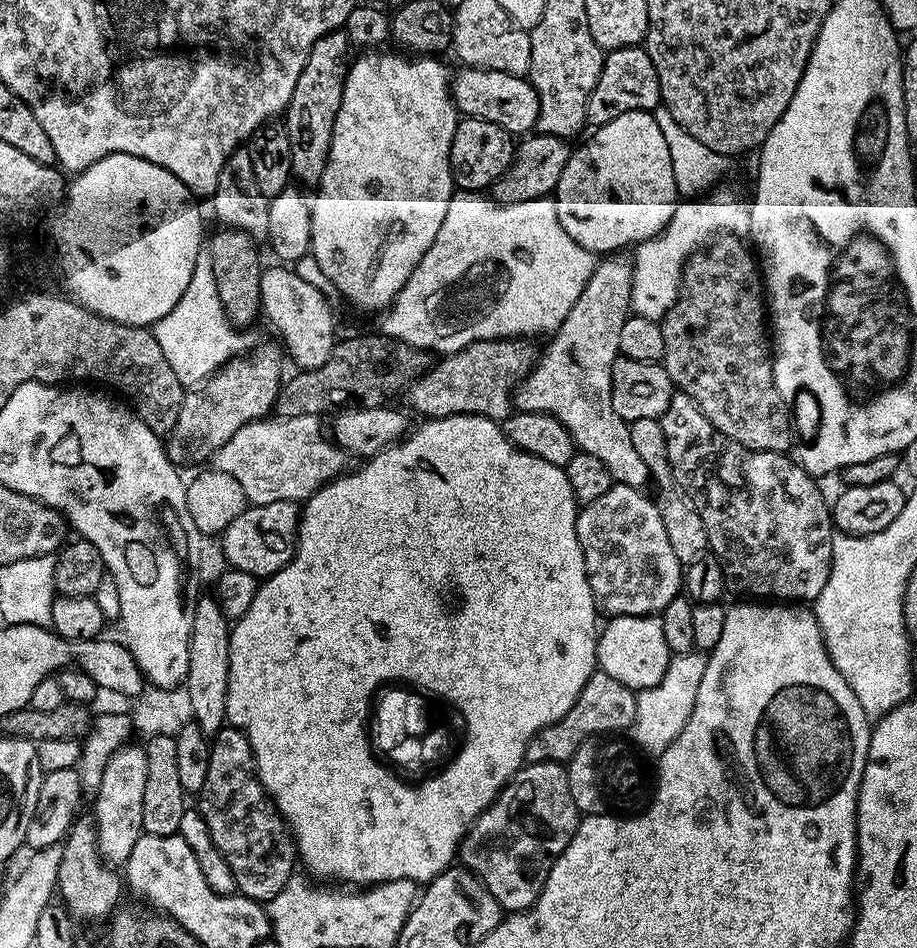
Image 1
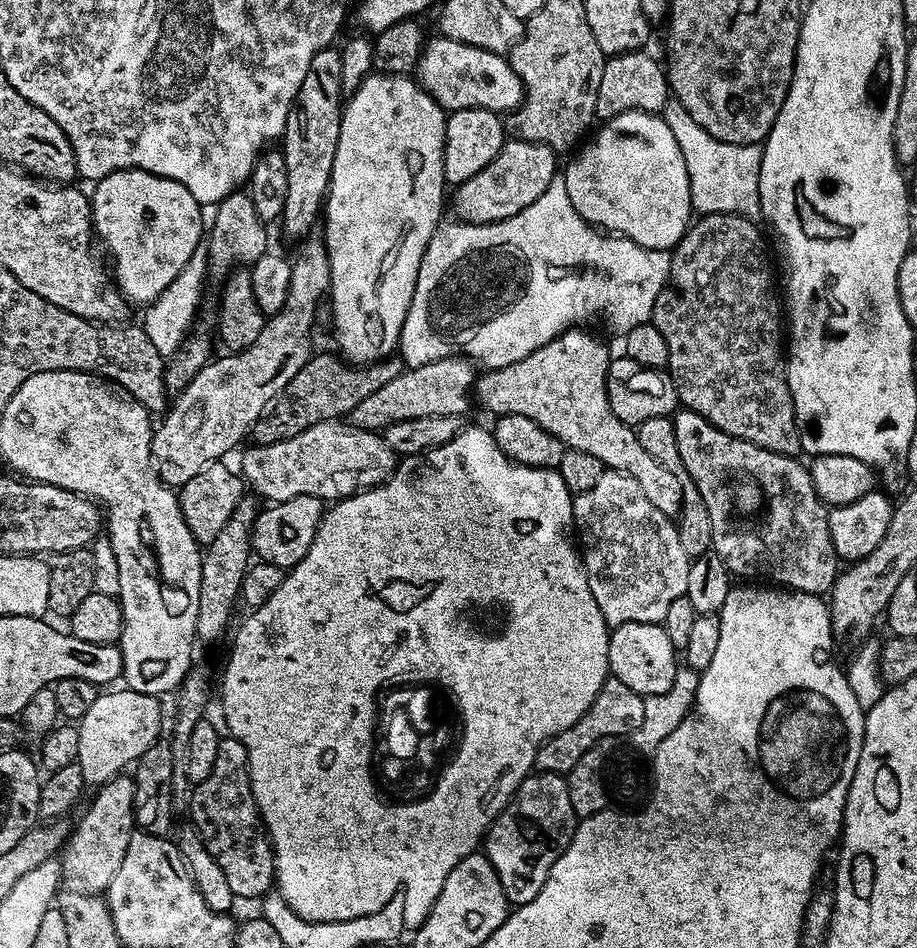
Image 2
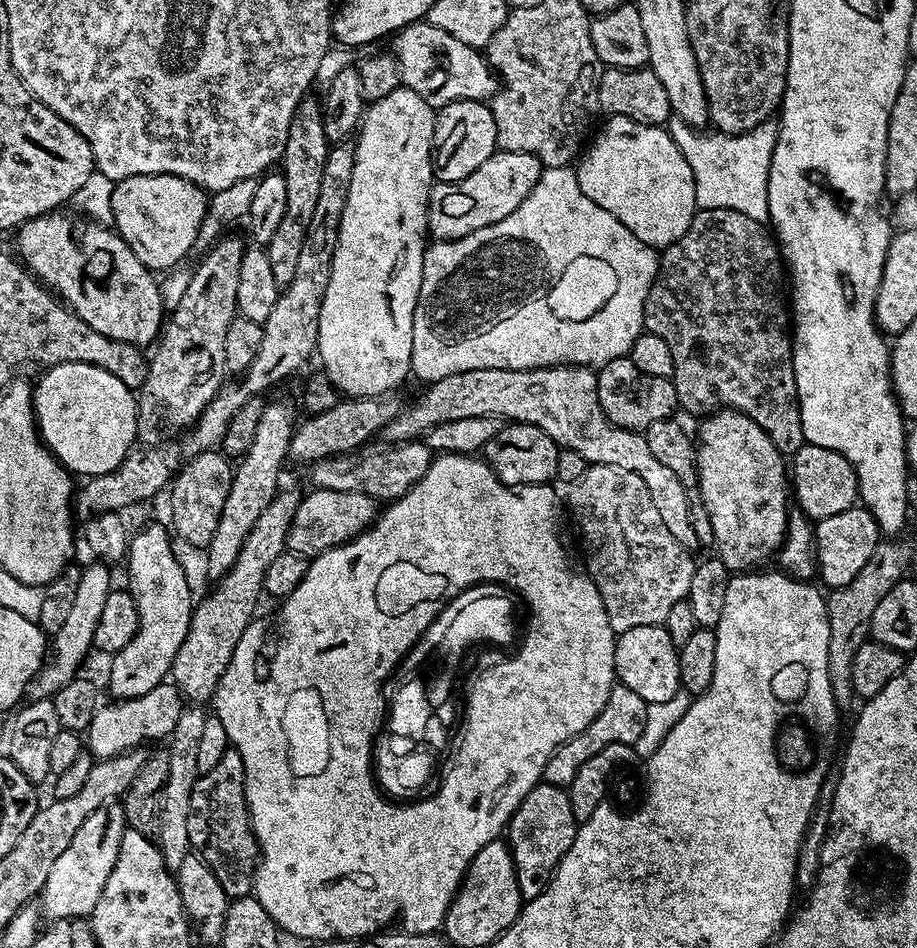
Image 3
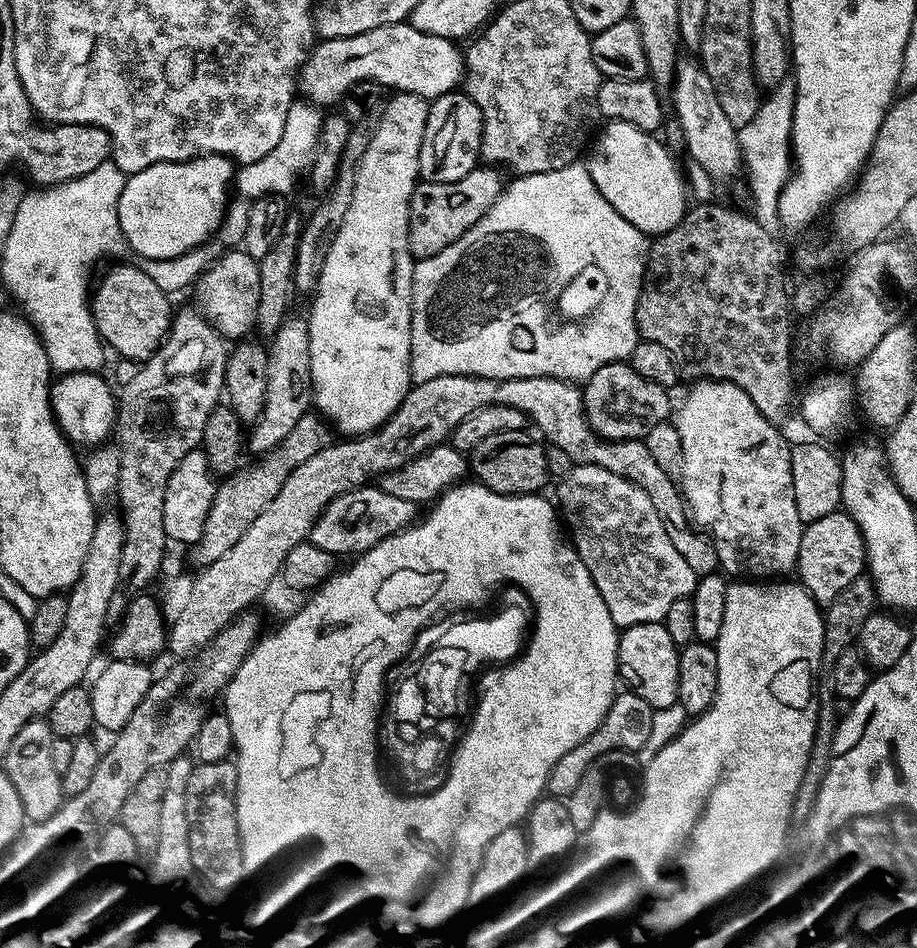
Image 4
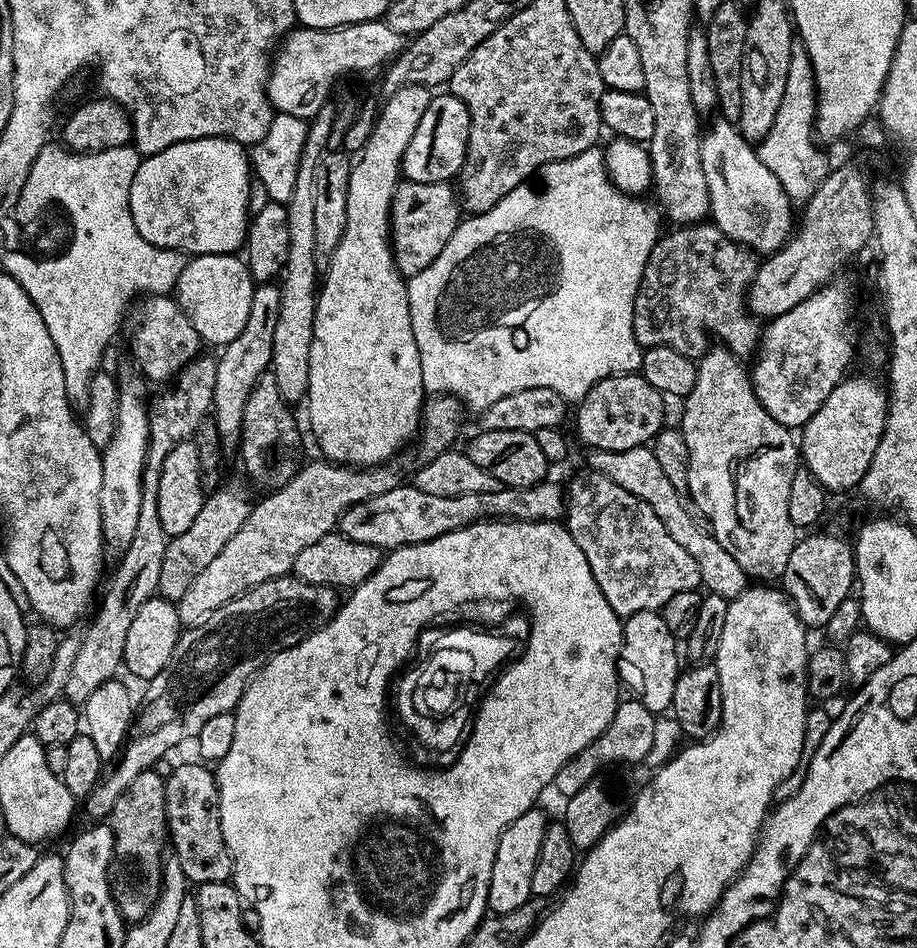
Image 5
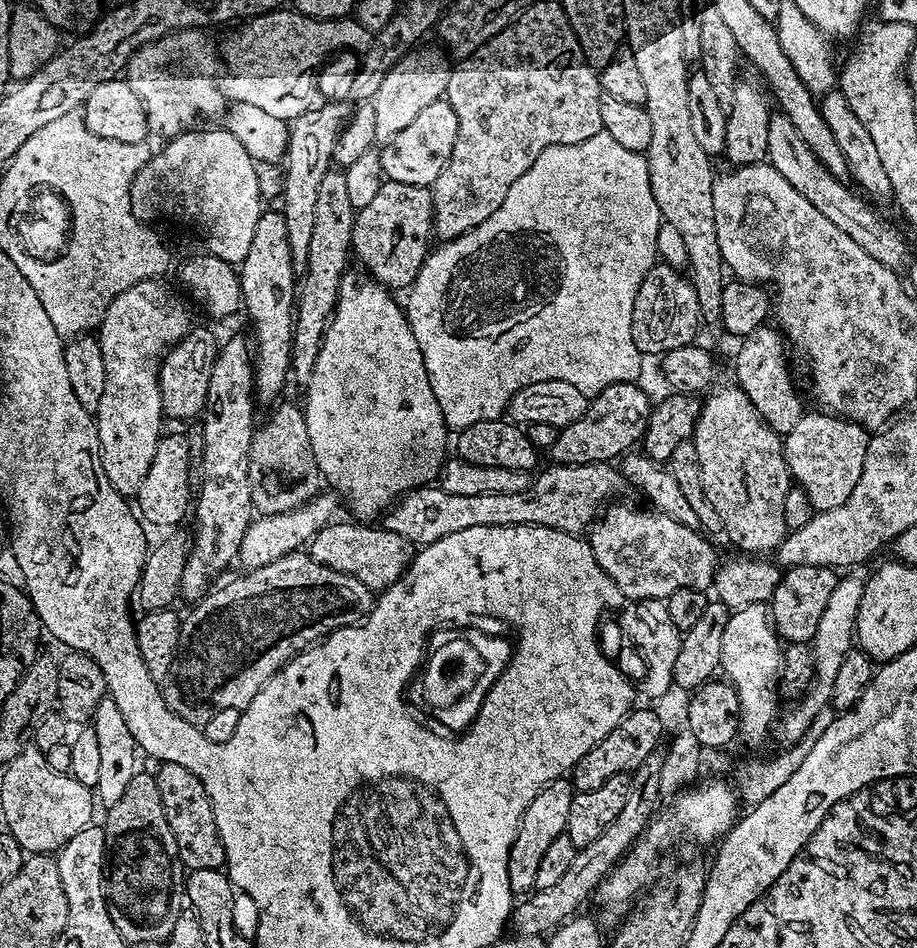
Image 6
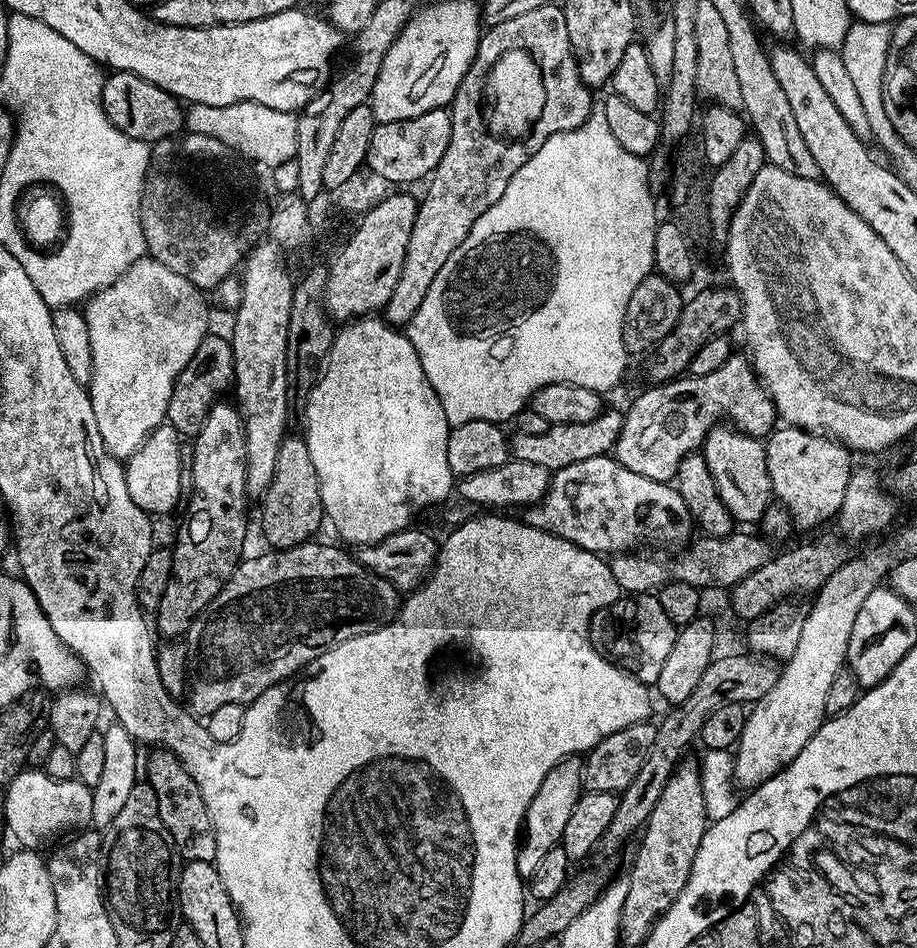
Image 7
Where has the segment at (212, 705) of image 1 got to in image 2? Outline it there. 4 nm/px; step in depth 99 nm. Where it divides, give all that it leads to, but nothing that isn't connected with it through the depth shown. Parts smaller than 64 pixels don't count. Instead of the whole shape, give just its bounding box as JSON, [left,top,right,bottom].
[196,498,258,644]

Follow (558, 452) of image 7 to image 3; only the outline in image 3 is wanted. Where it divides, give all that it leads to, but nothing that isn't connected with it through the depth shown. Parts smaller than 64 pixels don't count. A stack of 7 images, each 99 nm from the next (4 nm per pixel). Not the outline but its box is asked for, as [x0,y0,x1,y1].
[596,356,677,433]

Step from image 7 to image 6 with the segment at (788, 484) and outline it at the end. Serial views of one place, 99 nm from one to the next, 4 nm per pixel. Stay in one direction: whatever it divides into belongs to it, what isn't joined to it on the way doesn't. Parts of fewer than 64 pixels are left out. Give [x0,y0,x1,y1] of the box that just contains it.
[782,410,870,513]

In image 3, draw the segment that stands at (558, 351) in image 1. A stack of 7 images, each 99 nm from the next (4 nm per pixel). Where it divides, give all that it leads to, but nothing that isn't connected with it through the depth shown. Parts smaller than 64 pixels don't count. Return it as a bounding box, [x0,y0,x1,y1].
[383,364,700,550]

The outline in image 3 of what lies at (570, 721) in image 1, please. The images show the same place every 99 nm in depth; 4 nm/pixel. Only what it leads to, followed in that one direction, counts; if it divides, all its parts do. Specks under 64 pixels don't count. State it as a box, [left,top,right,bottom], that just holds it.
[543,682,648,790]

